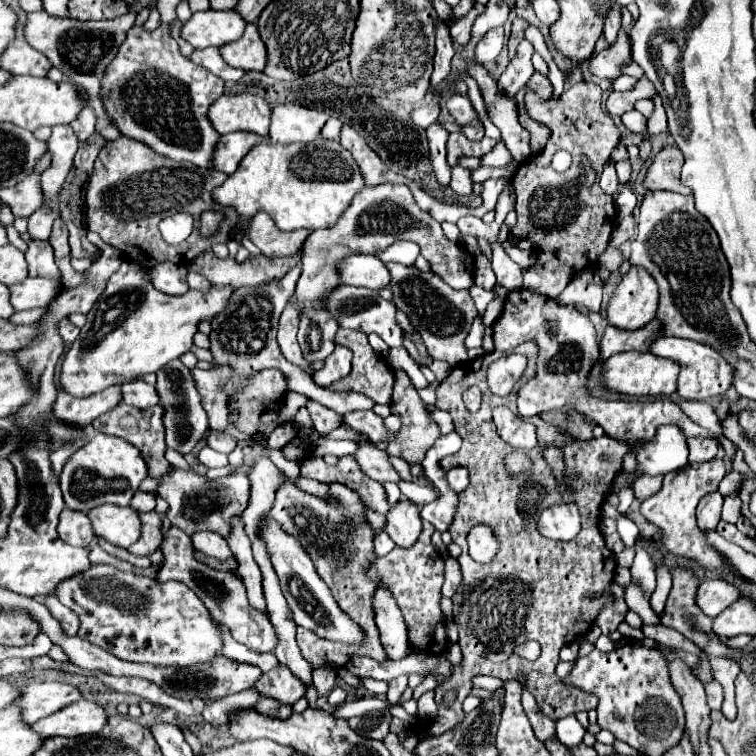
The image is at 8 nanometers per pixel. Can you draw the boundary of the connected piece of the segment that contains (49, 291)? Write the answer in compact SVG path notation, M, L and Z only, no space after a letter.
M27 277L23 283L9 287L11 289L11 305L15 311L33 309L33 307L51 307L61 289L61 281L51 277Z

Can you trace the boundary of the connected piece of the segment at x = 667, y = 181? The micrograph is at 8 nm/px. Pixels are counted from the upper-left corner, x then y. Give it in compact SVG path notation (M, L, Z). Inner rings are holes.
M677 145L663 147L659 151L659 155L653 159L643 185L647 189L651 189L651 191L661 189L661 191L673 191L673 193L691 195L691 191L679 183L681 165L683 165L681 149Z

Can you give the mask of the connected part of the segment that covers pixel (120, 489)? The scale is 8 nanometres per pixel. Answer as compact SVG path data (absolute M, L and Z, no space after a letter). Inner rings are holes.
M95 433L85 447L81 447L77 453L71 455L71 459L65 463L63 473L59 477L61 491L65 505L69 509L77 511L91 511L93 507L113 503L113 505L129 505L135 491L139 489L139 483L147 477L147 463L141 457L141 451L127 443L121 437Z

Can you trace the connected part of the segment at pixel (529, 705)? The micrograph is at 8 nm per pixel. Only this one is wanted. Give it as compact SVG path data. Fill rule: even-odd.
M521 678L517 679L517 681L523 686L521 703L531 725L533 725L533 729L535 729L537 739L543 741L547 737L556 736L555 722L541 713L534 696L526 689L525 681Z

